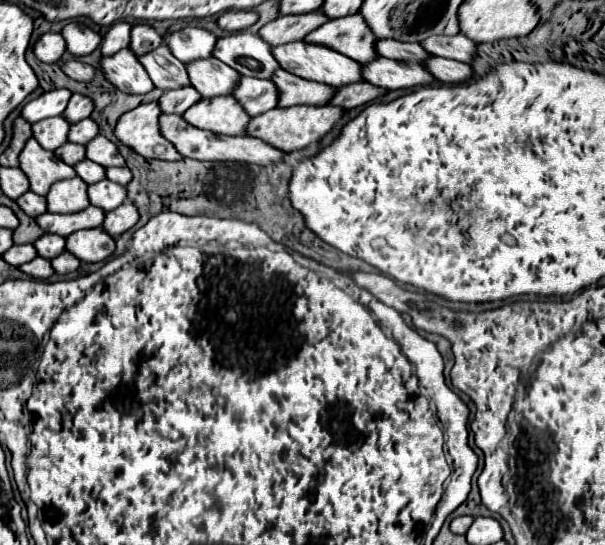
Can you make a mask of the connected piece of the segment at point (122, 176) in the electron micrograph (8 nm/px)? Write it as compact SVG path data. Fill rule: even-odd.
M123 166L123 168L107 168L107 178L111 182L117 182L117 184L125 186L125 184L131 182L133 174L131 174L131 170L127 170L127 166Z

